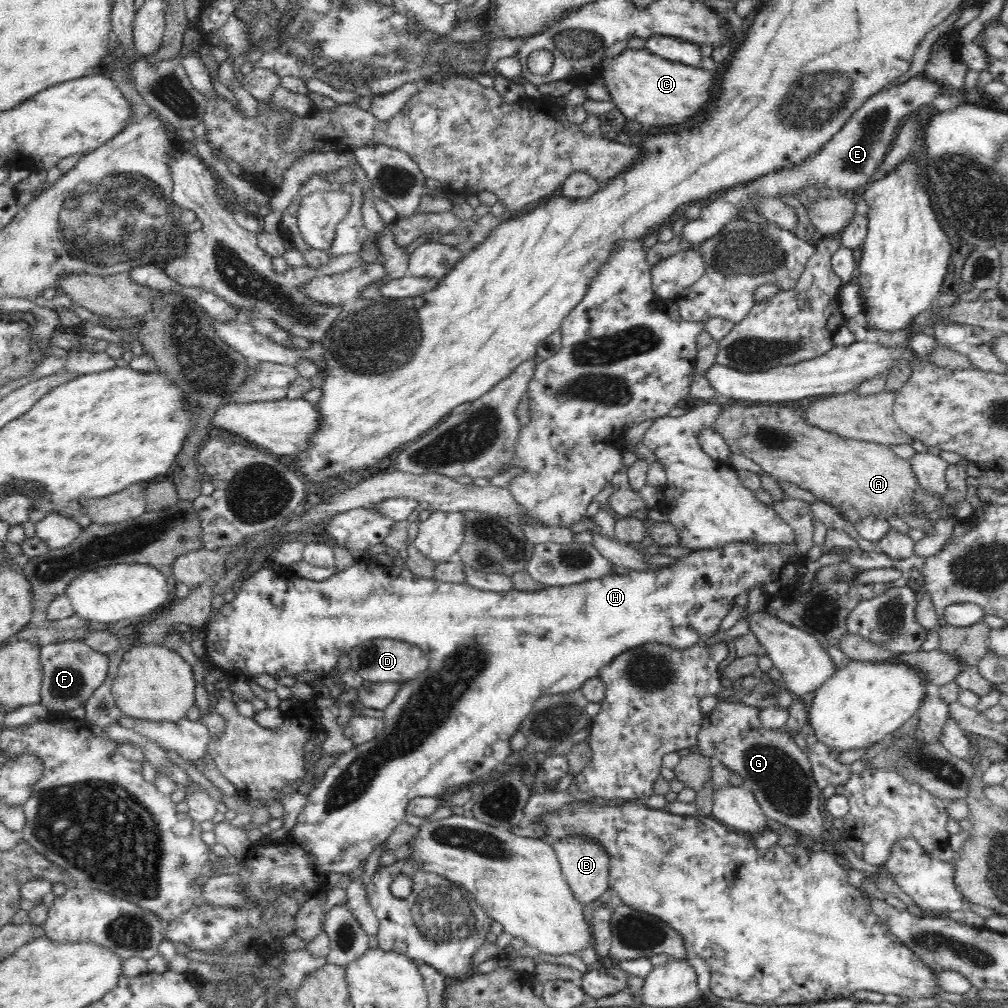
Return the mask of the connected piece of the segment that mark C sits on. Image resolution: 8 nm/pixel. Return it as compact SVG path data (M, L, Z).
M646 48L641 50L625 49L616 58L603 59L600 70L602 71L603 85L610 93L611 100L617 106L617 110L621 112L621 118L641 123L645 130L652 126L682 124L688 118L694 118L696 114L703 114L706 102L710 100L710 94L712 94L712 86L714 86L713 72L670 62L651 54Z

